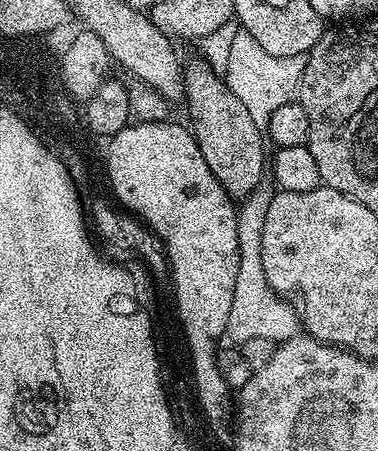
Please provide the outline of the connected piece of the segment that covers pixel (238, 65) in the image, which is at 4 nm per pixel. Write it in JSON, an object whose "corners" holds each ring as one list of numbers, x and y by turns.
{"corners":[[240,28,236,32,236,40,232,43,224,81,232,88,232,92,236,92,238,99,244,100,244,108,248,108,252,120,256,120,258,126,265,128,276,108,295,101,306,59,307,55,304,54,272,56,272,52,264,52,264,48,260,48,260,44,252,40,247,30]]}

